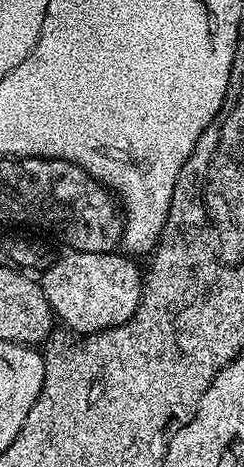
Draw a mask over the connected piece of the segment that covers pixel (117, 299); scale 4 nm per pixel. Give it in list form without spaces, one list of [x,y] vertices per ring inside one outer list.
[[[80,250],[67,252],[64,253],[64,255],[64,258],[57,259],[56,262],[44,272],[43,278],[41,277],[41,285],[45,292],[45,300],[49,300],[51,310],[55,314],[56,319],[58,319],[60,323],[64,322],[64,324],[68,326],[68,328],[66,327],[68,331],[76,330],[76,332],[71,332],[74,332],[79,336],[86,336],[89,334],[96,334],[99,330],[108,330],[114,326],[120,326],[131,319],[133,312],[137,312],[139,303],[143,300],[143,274],[141,273],[141,270],[138,270],[138,268],[135,267],[136,259],[134,257],[128,256],[123,252],[112,252],[110,254],[106,254],[105,252],[81,252]]]

